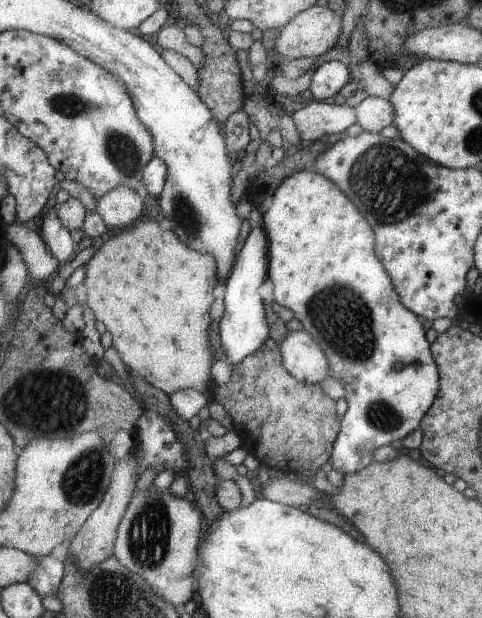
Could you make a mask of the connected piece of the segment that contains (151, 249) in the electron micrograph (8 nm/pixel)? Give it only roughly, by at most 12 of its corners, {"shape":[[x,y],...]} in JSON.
{"shape":[[142,220],[79,294],[128,370],[208,393],[216,260]]}

